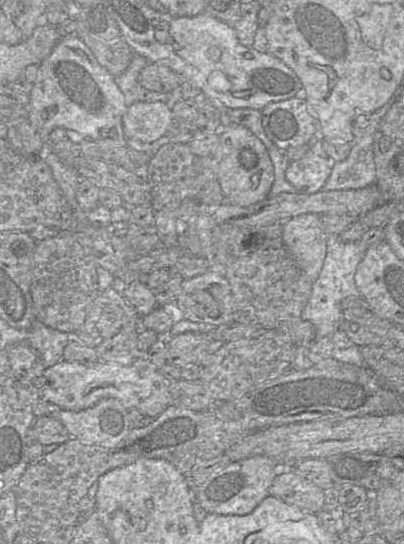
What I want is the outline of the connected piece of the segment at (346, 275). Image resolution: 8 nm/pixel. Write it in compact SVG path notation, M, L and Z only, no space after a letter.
M328 235L327 253L322 269L317 279L312 283L311 294L301 316L302 319L314 325L315 340L325 336L331 336L333 332L341 327L343 321L341 302L343 299L354 297L364 301L356 287L354 275L367 248L360 240L345 243L341 241L339 235Z

